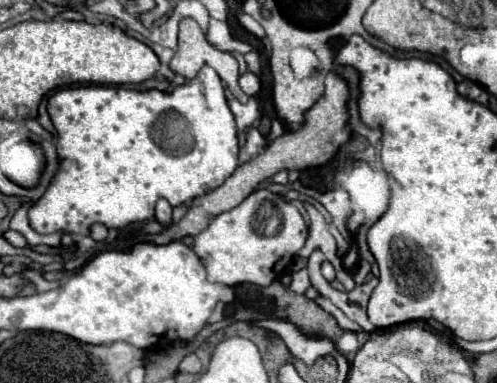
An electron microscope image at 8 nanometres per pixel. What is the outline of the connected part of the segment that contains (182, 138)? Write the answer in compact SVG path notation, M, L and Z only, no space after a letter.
M204 66L194 80L184 82L174 92L142 92L124 86L62 88L48 98L48 114L58 132L56 152L60 168L42 198L30 208L30 226L38 234L54 234L60 230L88 236L94 224L126 228L134 222L152 220L158 198L166 198L172 206L192 202L224 184L238 166L234 116L228 108L222 80L210 66Z

